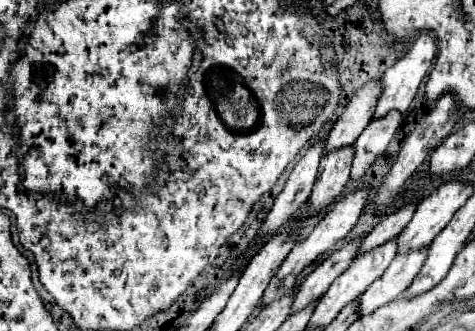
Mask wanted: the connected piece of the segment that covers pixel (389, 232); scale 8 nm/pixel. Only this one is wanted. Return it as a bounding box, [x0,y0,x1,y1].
[360,200,418,254]

